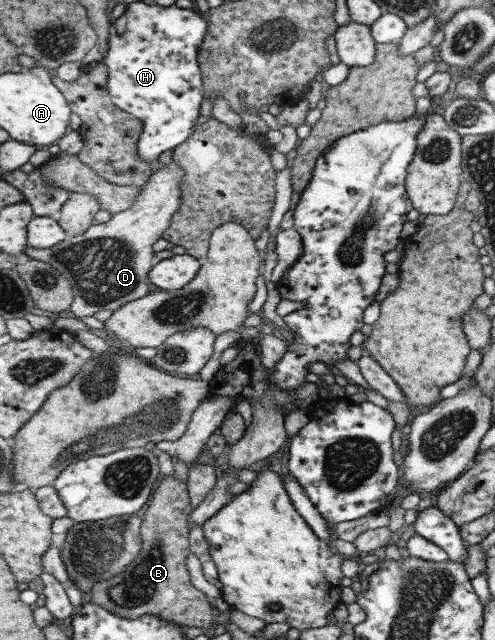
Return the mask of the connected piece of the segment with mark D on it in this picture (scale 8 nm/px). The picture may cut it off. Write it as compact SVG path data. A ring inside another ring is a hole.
M170 161L149 175L130 209L112 215L104 224L90 225L80 236L66 237L50 248L27 246L23 258L48 264L60 273L73 292L69 310L77 318L92 316L98 310L117 310L126 302L147 295L153 290L147 276L152 268L152 246L161 239L162 232L180 208L182 175L181 167Z

